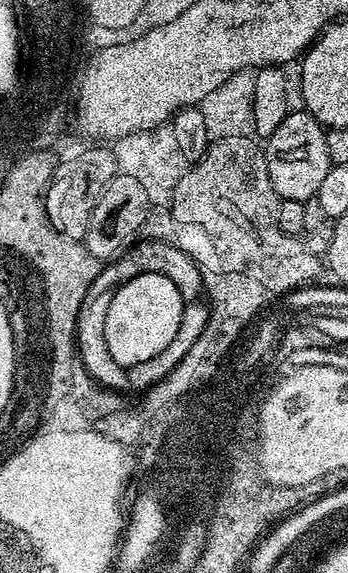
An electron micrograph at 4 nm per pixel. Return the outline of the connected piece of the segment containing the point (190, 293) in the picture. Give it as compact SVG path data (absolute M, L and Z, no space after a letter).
M141 239L139 243L131 245L100 272L99 278L96 279L95 284L92 284L85 296L85 300L83 300L83 304L81 304L84 312L79 312L77 320L88 320L88 312L92 312L92 304L96 304L96 300L104 300L104 297L114 293L121 284L126 283L130 278L137 277L138 274L161 273L178 286L178 292L182 294L185 300L195 299L198 296L196 294L200 294L203 291L203 271L200 270L192 257L185 254L183 248L177 247L170 240L168 242L143 240Z

